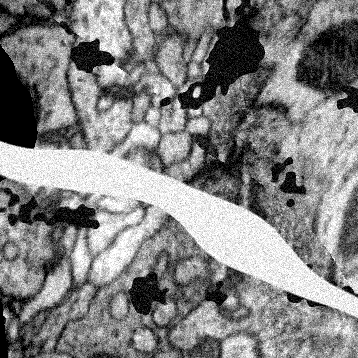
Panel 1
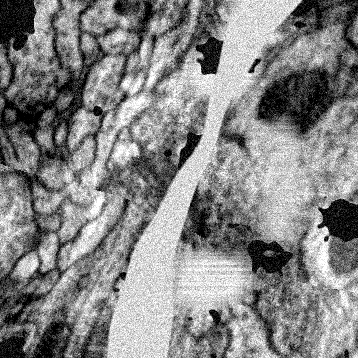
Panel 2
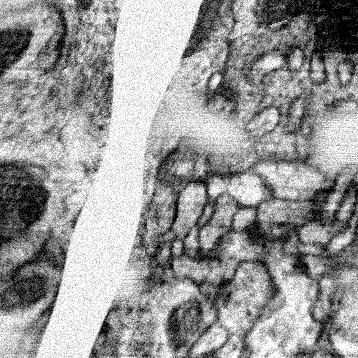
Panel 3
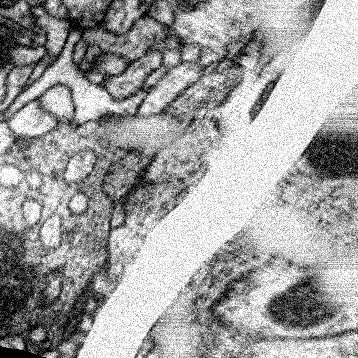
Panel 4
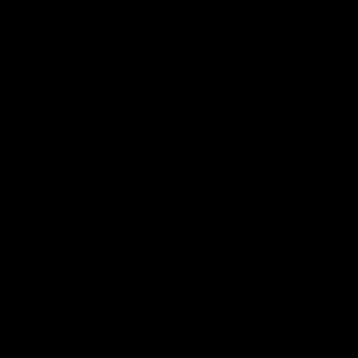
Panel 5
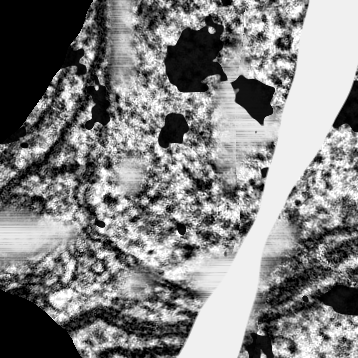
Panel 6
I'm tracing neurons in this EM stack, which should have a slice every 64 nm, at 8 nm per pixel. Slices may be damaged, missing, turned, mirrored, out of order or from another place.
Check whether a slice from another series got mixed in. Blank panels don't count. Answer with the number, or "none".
6

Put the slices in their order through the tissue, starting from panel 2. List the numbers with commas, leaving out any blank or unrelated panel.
2, 1, 4, 3

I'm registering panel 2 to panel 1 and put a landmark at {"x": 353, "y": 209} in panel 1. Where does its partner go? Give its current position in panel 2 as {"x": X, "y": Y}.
{"x": 335, "y": 248}

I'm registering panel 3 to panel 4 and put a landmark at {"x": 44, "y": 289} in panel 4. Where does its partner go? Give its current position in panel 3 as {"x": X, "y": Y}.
{"x": 249, "y": 15}

